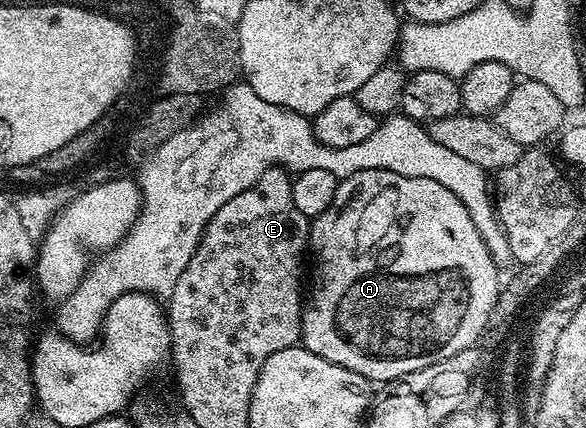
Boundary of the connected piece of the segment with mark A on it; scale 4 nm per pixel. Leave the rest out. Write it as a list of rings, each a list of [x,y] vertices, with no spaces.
[[[385,169],[358,171],[349,177],[339,178],[334,191],[334,203],[322,211],[322,215],[311,218],[308,248],[311,264],[312,261],[316,264],[316,270],[312,273],[312,290],[309,293],[307,290],[304,301],[300,341],[304,348],[314,351],[314,355],[322,355],[322,359],[330,359],[330,363],[338,363],[338,367],[346,367],[367,377],[372,383],[391,383],[407,378],[410,371],[442,363],[442,359],[450,359],[464,349],[473,348],[477,344],[476,340],[485,336],[488,320],[496,309],[496,300],[502,288],[501,270],[497,269],[482,235],[478,235],[478,227],[474,219],[470,219],[470,211],[466,211],[458,195],[451,193],[450,187],[442,187],[442,183],[434,183],[434,179],[414,179],[410,175],[397,175],[395,171]]]

